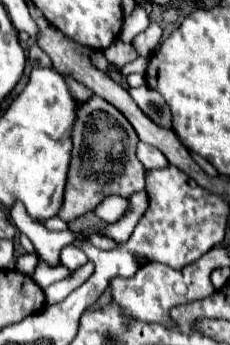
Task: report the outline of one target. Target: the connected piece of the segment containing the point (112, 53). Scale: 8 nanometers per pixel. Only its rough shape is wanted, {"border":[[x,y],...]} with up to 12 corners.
{"border":[[116,40],[104,50],[114,68],[136,60],[132,44]]}

